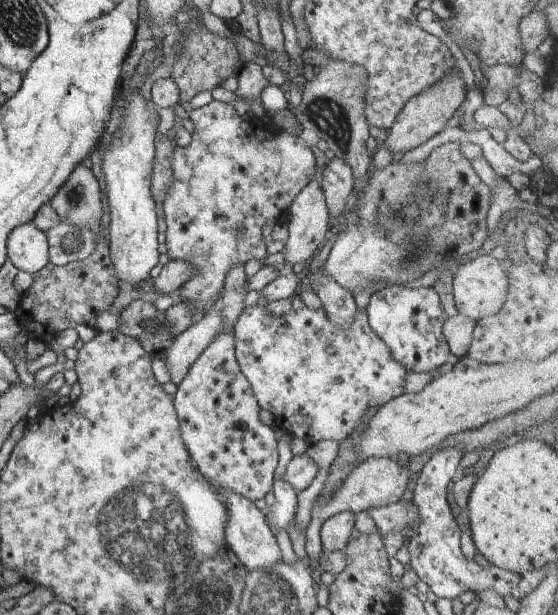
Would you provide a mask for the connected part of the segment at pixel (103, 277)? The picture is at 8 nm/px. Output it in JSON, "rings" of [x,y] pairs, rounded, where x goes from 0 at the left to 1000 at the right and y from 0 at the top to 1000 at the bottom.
{"rings":[[[177,371],[174,376],[181,385],[174,387],[174,405],[159,418],[118,431],[88,428],[59,447],[61,459],[36,480],[36,496],[29,504],[36,537],[88,559],[106,538],[136,535],[147,527],[167,528],[183,507],[199,501],[213,478],[211,452],[197,421],[190,380]]]}

